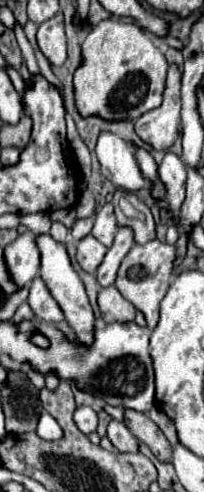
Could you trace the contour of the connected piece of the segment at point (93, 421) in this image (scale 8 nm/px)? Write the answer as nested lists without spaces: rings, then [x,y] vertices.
[[[77,407],[73,419],[75,419],[75,425],[79,427],[79,431],[85,435],[97,429],[97,413],[91,407]]]

